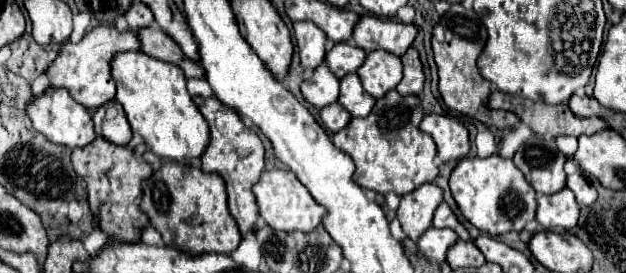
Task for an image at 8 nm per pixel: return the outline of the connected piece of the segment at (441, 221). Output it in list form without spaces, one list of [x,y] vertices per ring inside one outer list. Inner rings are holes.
[[[442,201],[442,203],[438,205],[438,209],[436,209],[436,213],[434,213],[434,223],[432,223],[432,225],[434,225],[434,227],[448,227],[448,229],[456,231],[456,235],[458,235],[462,241],[468,241],[468,239],[470,239],[466,227],[456,219],[456,215],[450,211],[450,207],[448,207],[444,201]]]

